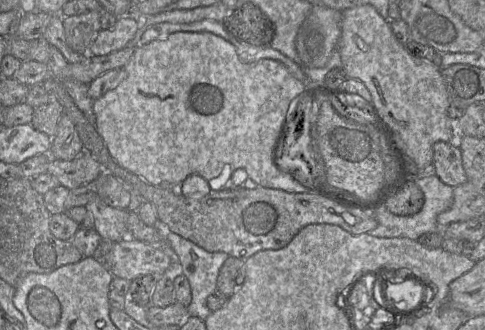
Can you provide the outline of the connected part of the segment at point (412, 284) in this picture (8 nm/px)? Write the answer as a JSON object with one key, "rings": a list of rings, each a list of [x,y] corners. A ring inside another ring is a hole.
{"rings":[[[389,272],[381,276],[381,282],[386,284],[386,290],[384,290],[386,299],[397,310],[412,311],[420,304],[424,295],[424,283],[419,278],[396,281]]]}

